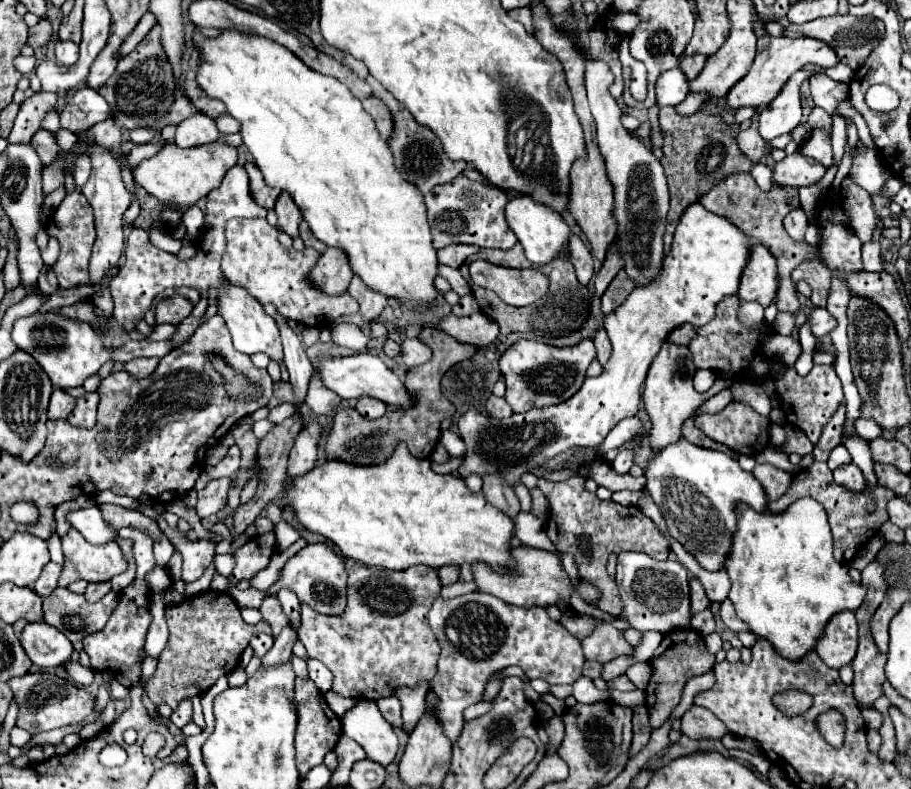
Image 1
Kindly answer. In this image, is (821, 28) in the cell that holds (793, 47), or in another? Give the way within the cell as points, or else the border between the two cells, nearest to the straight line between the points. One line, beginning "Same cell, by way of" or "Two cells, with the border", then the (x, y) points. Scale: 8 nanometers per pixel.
Two cells, with the border (783, 35), (791, 38), (809, 37), (812, 39), (821, 40), (821, 42), (828, 44), (831, 48), (833, 48), (833, 50), (835, 50), (840, 61)

